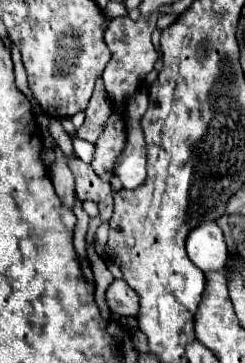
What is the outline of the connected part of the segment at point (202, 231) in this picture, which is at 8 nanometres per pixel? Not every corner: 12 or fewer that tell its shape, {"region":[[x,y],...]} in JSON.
{"region":[[198,225],[186,241],[190,261],[206,271],[226,265],[222,229]]}

